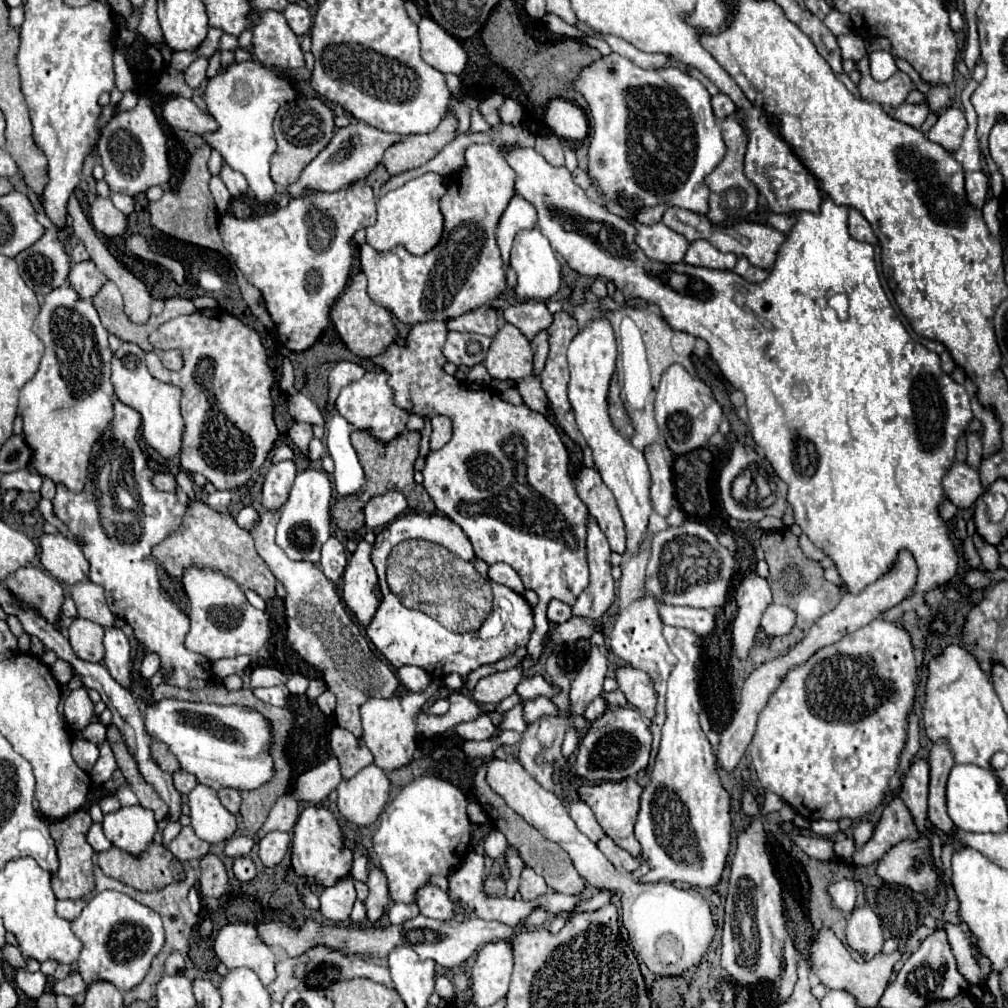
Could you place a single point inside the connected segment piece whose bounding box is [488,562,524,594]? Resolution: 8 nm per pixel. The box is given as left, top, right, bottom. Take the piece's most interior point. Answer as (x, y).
(502, 573)

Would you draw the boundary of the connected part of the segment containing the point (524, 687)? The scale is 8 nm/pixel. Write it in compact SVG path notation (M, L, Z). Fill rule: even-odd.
M536 674L534 678L524 678L516 690L518 690L522 702L536 698L536 696L552 696L552 686L540 674Z

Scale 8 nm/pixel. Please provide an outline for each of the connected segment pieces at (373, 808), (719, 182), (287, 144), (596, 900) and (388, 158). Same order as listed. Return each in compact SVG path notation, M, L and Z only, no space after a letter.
M370 764L354 778L342 780L336 792L340 814L354 824L370 826L388 802L390 780L380 766Z
M732 116L724 118L720 122L720 128L722 128L724 142L726 142L728 150L726 150L724 160L706 178L706 184L710 188L710 212L708 212L708 218L714 224L744 220L758 206L758 188L754 186L754 182L750 182L744 176L744 152L746 152L746 146L748 146L748 134L746 134L744 126L738 120L734 120Z
M300 96L296 102L290 102L278 110L274 118L274 134L276 134L278 150L274 152L270 162L270 176L276 186L286 188L288 184L294 184L300 172L316 158L316 154L324 146L328 146L334 134L334 112L318 98Z
M600 891L597 895L594 895L590 899L587 899L586 902L582 902L582 904L578 906L578 910L576 910L576 912L586 912L586 910L598 910L602 906L606 905L613 895L614 892Z
M446 116L434 132L406 136L402 142L390 146L382 158L382 164L386 166L390 176L414 170L432 160L444 148L444 144L454 140L454 136L456 136L456 118Z

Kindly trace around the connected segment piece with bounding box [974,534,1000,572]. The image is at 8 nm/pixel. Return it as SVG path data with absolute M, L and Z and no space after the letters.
M974 534L974 544L976 544L976 548L978 548L978 554L980 554L980 558L982 558L982 566L986 568L986 570L998 570L998 566L1000 566L1000 554L998 554L998 550L996 550L996 546L990 546L990 544L986 544L978 534Z

